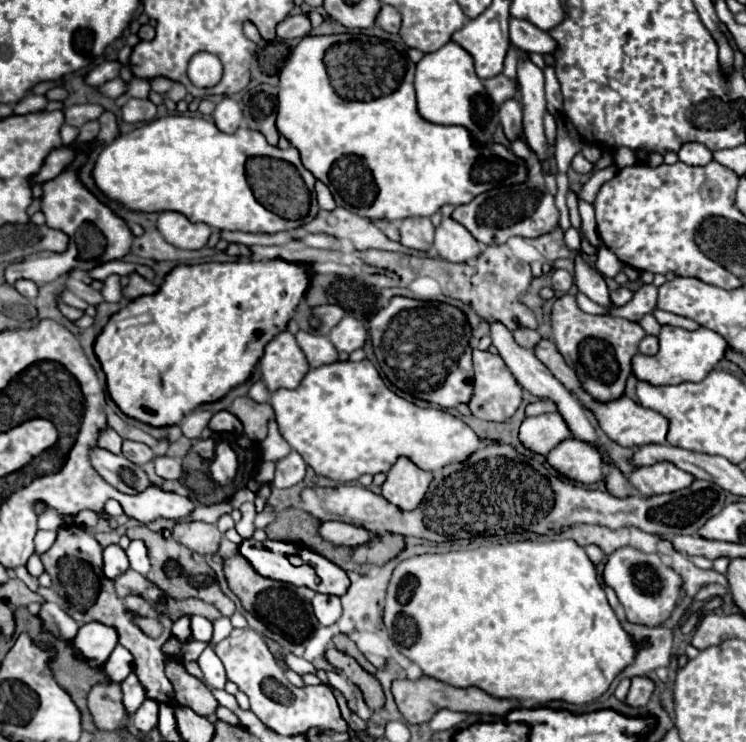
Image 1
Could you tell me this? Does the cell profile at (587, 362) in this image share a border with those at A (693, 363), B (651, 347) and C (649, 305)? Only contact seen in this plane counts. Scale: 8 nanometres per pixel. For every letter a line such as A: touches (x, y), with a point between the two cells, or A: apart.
A: touches (631, 362)
B: touches (639, 343)
C: touches (623, 318)

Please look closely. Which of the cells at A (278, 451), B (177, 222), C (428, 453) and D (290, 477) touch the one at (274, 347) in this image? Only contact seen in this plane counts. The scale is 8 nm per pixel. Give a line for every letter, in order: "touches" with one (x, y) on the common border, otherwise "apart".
A: apart
B: apart
C: touches (292, 388)
D: apart

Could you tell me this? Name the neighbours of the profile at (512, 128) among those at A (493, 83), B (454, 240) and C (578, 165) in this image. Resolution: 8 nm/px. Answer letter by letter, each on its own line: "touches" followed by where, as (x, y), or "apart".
A: touches (507, 98)
B: apart
C: apart

